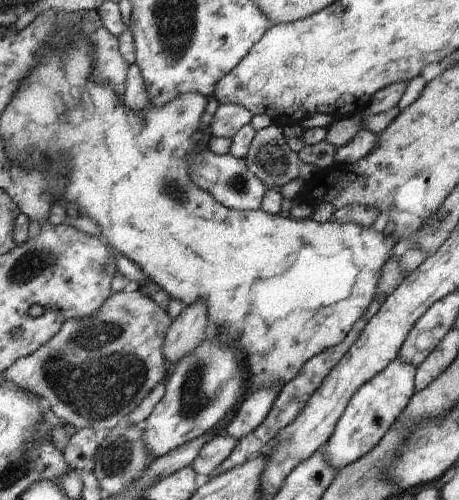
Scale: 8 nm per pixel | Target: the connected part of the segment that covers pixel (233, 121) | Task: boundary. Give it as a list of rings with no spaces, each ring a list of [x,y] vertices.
[[[220,104],[209,125],[211,136],[233,138],[242,127],[250,124],[252,114],[236,104]]]

